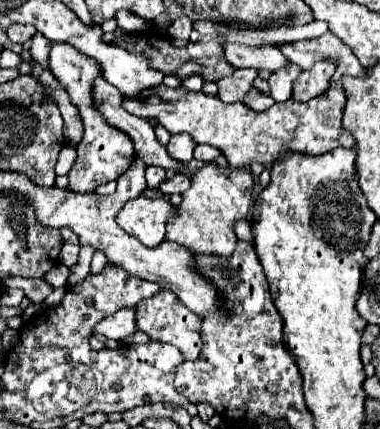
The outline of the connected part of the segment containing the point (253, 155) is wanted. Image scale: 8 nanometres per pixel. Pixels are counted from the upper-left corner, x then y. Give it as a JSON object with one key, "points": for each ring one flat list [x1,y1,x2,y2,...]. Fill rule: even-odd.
{"points":[[165,84,155,86,149,92,143,92,139,98,125,98,123,108,127,112,141,116,153,124,167,128,171,134,187,132,197,144,209,144,223,152,231,168,247,168,249,162,261,162,263,166,271,166,275,158,285,152,301,152,301,154,325,154,335,146,351,148,355,144,353,136,343,130,341,116,345,108,345,92,341,88,329,88,321,96,315,96,309,102,281,102,273,104,265,112,255,112,247,108,243,102,225,104,217,96,207,96,203,92,191,92,183,86,167,88],[155,94,161,102,147,104,145,98]]}

